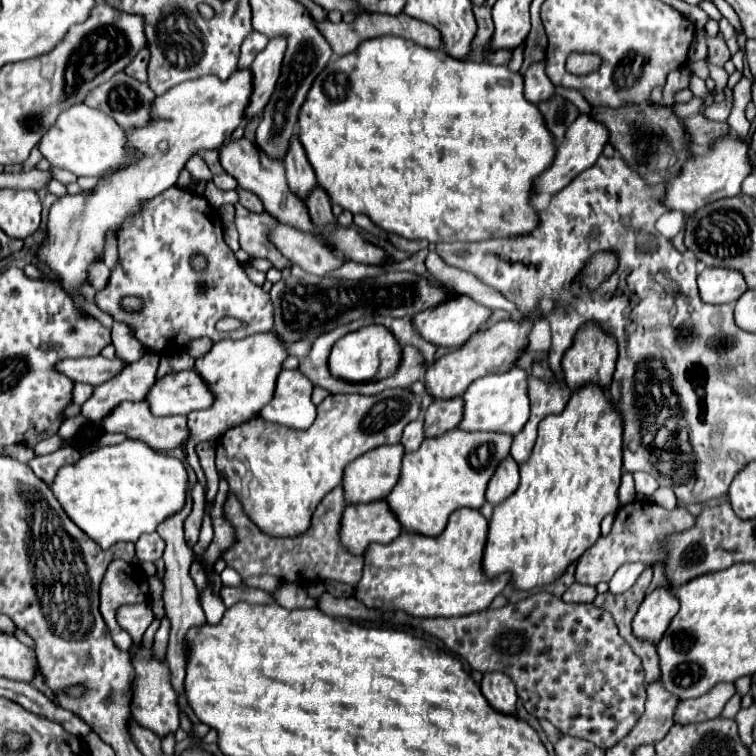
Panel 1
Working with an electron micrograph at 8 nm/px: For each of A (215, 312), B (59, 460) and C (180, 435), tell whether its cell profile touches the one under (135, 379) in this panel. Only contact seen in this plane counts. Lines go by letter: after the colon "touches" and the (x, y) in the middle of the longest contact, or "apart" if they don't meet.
A: touches (154, 353)
B: apart
C: touches (119, 404)

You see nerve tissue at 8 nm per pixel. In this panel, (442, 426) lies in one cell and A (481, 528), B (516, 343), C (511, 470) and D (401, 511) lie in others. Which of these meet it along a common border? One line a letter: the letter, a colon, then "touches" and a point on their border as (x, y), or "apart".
A: apart
B: touches (448, 398)
C: apart
D: touches (441, 434)

